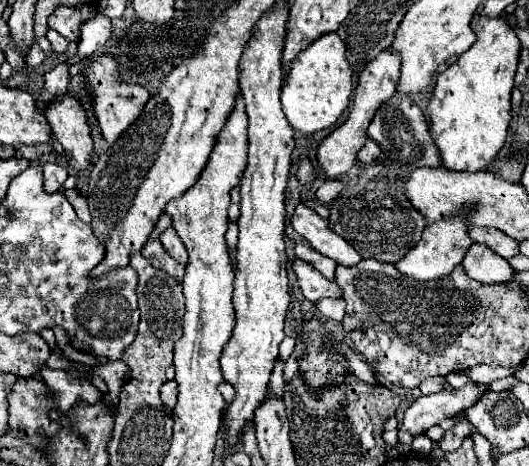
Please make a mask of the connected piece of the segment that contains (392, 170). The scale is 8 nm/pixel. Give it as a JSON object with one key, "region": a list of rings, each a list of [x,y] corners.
{"region":[[[394,94],[374,114],[374,122],[368,128],[368,136],[382,148],[380,162],[366,166],[354,190],[342,190],[338,198],[328,204],[328,226],[350,242],[362,258],[394,264],[420,240],[420,234],[426,228],[424,216],[418,214],[404,196],[404,180],[414,168],[434,168],[442,162],[426,124],[422,110],[412,102],[412,98]]]}

